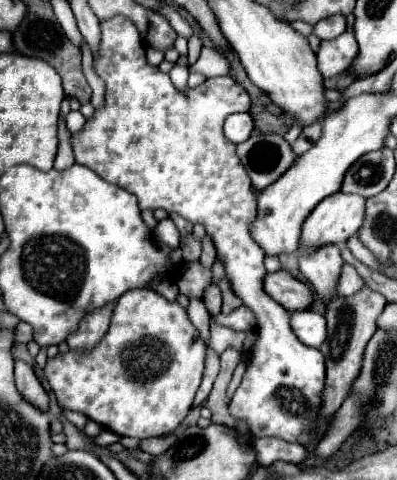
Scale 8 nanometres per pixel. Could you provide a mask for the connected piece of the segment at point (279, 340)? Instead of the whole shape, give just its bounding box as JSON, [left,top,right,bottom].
[72,17,330,445]

